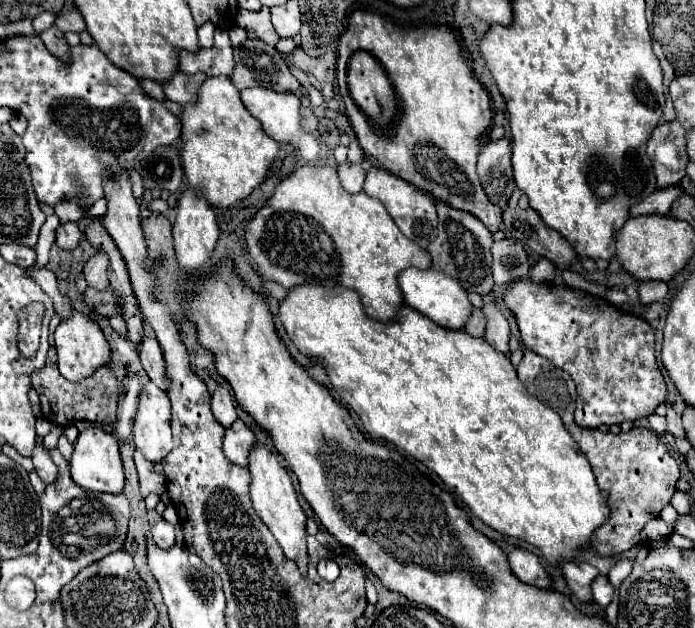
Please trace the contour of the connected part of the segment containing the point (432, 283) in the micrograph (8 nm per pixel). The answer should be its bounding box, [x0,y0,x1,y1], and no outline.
[398,267,472,331]

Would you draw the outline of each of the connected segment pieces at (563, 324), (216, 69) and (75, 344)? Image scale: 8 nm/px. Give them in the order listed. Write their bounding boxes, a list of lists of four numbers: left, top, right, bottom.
[[504,281,666,429],[180,29,234,77],[54,311,112,383]]

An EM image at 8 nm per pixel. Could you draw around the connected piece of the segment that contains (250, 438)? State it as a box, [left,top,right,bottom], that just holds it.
[224,419,256,467]

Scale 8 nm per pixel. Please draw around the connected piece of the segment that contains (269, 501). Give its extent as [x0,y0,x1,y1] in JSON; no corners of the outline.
[250,447,308,575]

